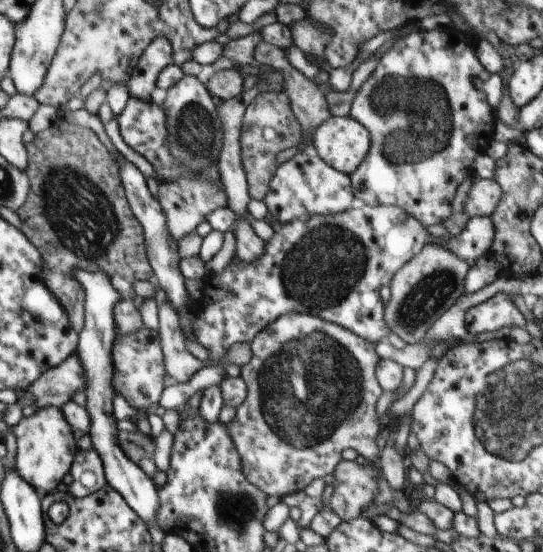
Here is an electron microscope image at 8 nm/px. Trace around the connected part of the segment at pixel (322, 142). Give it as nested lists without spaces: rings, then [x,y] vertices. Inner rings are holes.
[[[331,116],[315,129],[311,147],[323,162],[350,175],[369,152],[370,134],[350,116]]]

